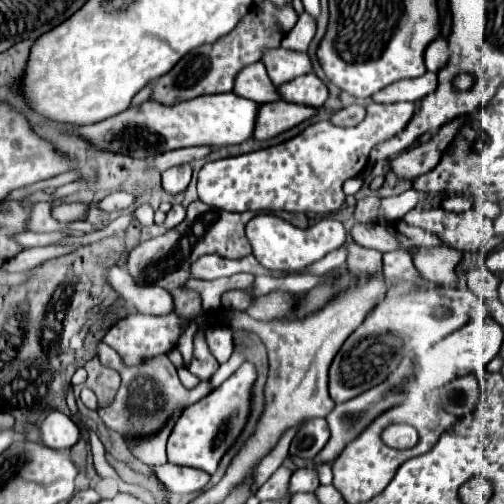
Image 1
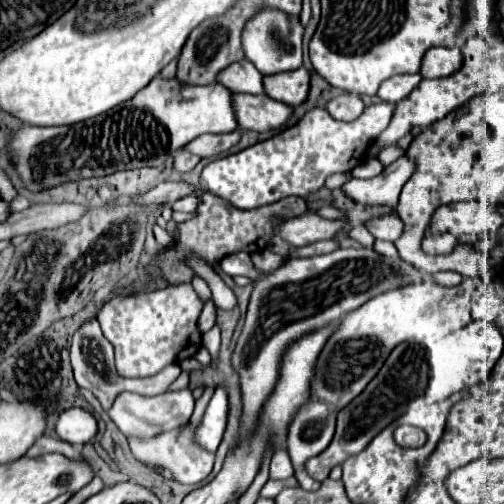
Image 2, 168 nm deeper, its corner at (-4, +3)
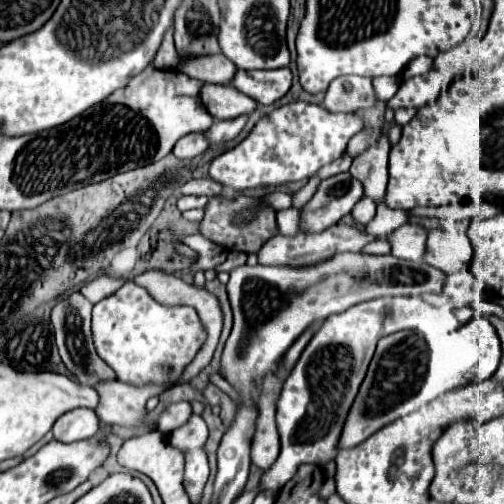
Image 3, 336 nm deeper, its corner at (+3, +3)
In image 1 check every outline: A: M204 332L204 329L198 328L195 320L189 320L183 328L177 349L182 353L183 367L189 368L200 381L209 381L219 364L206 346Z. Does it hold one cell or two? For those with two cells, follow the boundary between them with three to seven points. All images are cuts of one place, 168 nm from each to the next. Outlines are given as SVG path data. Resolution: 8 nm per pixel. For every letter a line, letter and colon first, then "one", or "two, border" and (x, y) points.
A: two, border (198, 328), (192, 340), (193, 351), (189, 368)

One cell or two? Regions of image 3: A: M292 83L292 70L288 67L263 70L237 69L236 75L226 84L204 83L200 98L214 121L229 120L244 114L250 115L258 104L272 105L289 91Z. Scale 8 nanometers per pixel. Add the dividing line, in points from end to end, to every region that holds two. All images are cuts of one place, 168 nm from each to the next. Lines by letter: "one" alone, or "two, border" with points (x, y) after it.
A: two, border (228, 85), (232, 85), (258, 103)

